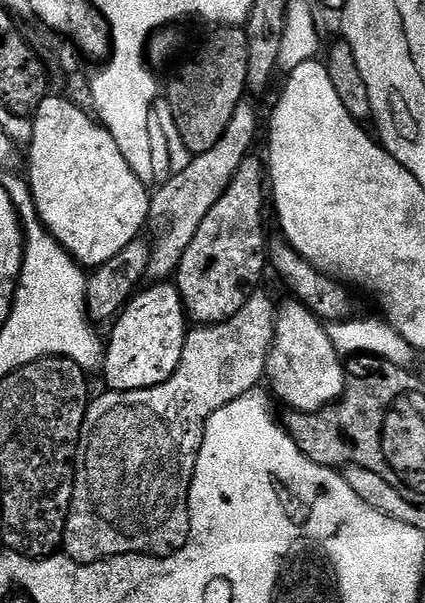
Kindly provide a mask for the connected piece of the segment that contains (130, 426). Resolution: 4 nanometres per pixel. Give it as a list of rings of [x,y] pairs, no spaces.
[[[254,293],[225,322],[218,322],[215,326],[198,325],[197,330],[190,329],[185,336],[183,356],[179,360],[179,368],[163,384],[152,386],[146,390],[119,390],[116,392],[104,392],[92,399],[89,403],[89,411],[85,413],[81,435],[77,441],[77,452],[73,464],[73,496],[69,499],[69,517],[65,520],[65,540],[63,550],[74,562],[80,562],[82,566],[92,562],[102,562],[105,558],[118,558],[121,554],[135,554],[151,558],[168,557],[175,554],[189,542],[189,485],[193,482],[193,473],[197,467],[197,457],[201,451],[201,441],[205,435],[205,424],[212,414],[219,408],[234,402],[239,396],[248,394],[249,391],[258,389],[259,383],[265,378],[265,361],[269,358],[269,349],[273,346],[273,327],[275,325],[275,313],[273,314],[273,302],[265,294]]]

